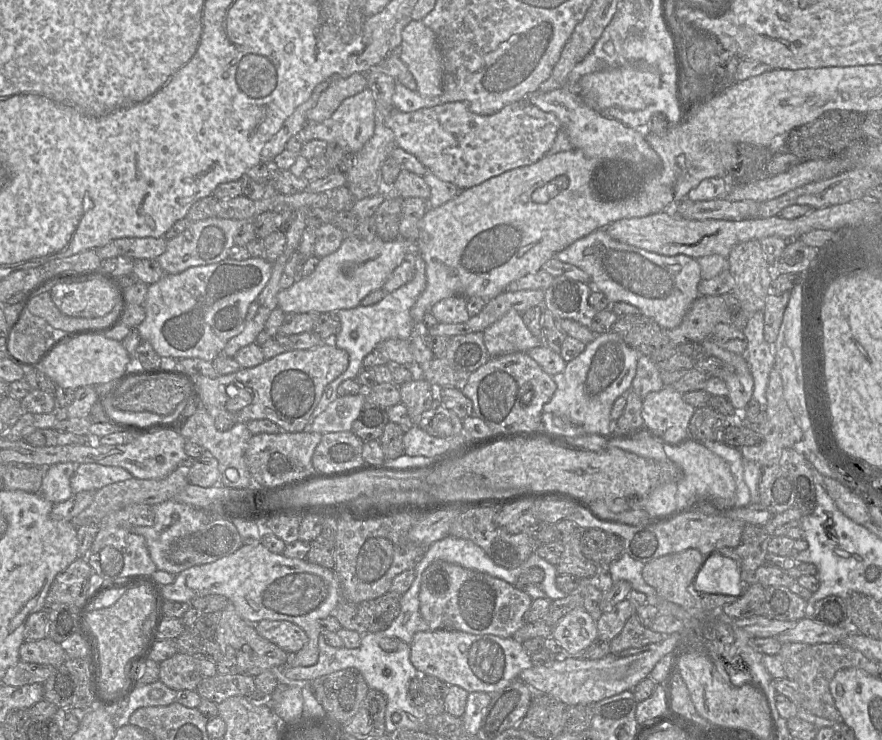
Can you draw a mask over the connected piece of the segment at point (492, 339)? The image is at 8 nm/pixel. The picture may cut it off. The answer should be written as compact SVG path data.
M510 310L484 331L484 343L491 357L525 352L544 343L524 323L521 313Z

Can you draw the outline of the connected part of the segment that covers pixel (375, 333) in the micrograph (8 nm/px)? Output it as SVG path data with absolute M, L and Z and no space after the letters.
M420 254L416 255L416 274L407 284L397 290L387 293L382 300L370 306L357 306L351 309L343 309L336 312L340 320L341 328L333 338L333 344L349 354L347 370L331 382L324 390L323 395L312 413L312 420L326 410L328 405L339 396L339 385L348 379L356 379L363 368L364 358L388 339L410 340L414 334L414 321L410 311L417 299L426 288L426 265Z

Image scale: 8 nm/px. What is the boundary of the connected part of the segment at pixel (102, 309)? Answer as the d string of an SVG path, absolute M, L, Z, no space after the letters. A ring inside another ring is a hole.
M102 278L53 284L51 298L57 308L72 317L95 318L110 313L116 305L116 293Z

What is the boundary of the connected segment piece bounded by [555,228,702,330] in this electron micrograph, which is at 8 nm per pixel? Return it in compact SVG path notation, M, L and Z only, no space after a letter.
M605 228L596 229L577 239L555 256L562 262L573 264L584 270L590 276L590 283L593 288L602 292L611 304L616 302L629 303L637 307L642 315L652 318L666 330L679 326L691 304L700 296L698 284L702 278L700 265L696 259L683 254L661 255L622 243L612 238Z

